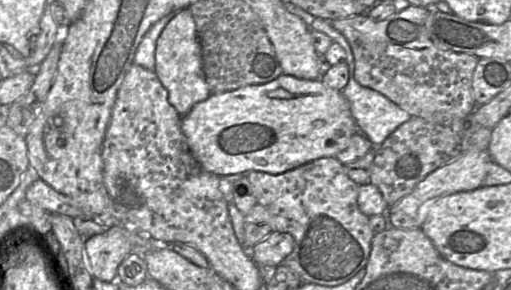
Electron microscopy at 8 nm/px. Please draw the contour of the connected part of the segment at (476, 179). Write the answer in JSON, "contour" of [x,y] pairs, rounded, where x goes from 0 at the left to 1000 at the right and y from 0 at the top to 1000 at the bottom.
{"contour":[[[955,521],[918,524],[855,579],[820,628],[814,645],[777,700],[761,714],[763,766],[775,786],[824,786],[832,759],[832,717],[855,683],[902,659],[922,659],[945,641],[959,552]]]}

